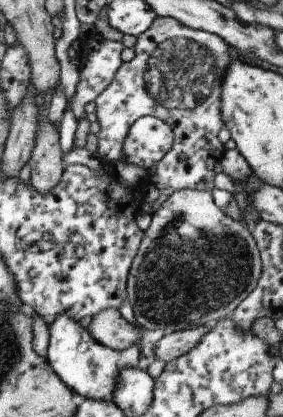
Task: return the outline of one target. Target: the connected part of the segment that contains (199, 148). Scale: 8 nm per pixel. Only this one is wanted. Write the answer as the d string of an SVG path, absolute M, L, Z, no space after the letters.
M156 16L150 27L137 36L133 49L134 57L122 62L114 73L114 79L94 99L96 121L100 125L100 131L95 135L97 150L94 153L113 163L118 162L124 157L122 145L131 125L142 116L157 117L172 127L174 136L172 147L154 165L153 185L158 193L169 196L180 189L210 192L214 187L214 165L225 150L216 135L223 126L220 119L220 81L230 63L228 46L218 35L180 25L171 17Z

